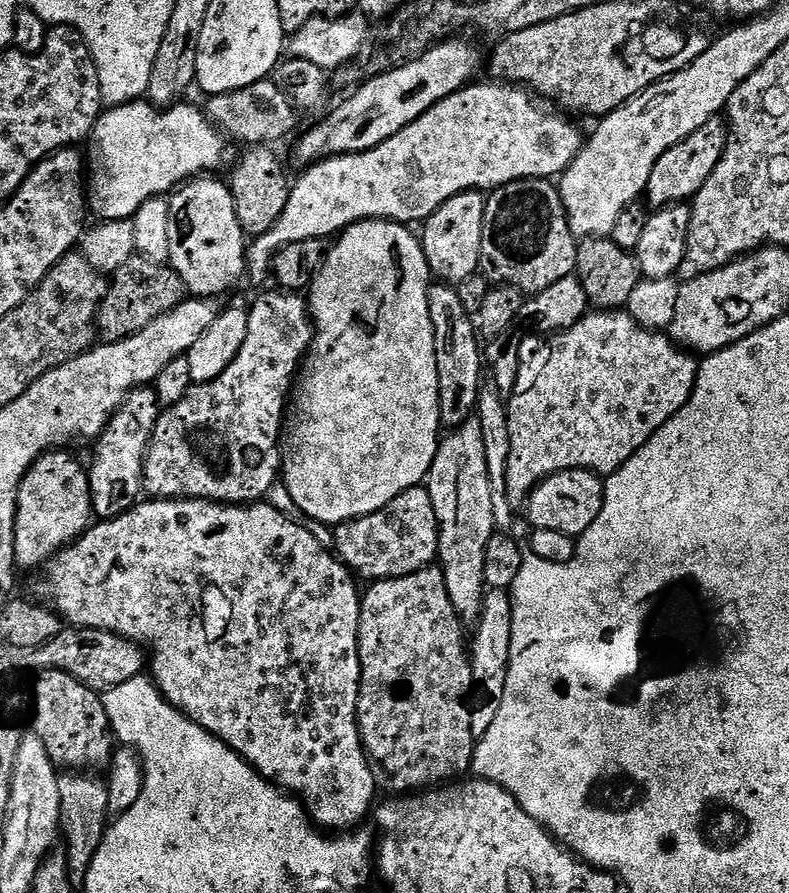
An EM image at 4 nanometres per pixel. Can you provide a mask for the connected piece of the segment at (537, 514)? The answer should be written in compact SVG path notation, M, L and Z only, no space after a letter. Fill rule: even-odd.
M571 468L547 476L526 502L531 527L558 530L558 534L577 538L583 536L586 530L590 530L590 526L594 526L594 518L602 514L605 485L605 481L597 473L590 472L586 468Z

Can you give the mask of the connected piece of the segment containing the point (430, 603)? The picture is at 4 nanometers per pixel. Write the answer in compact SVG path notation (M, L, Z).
M429 566L414 574L399 576L393 580L378 580L369 588L372 589L363 593L360 608L360 698L356 703L356 716L360 725L360 739L364 741L364 750L368 753L369 760L378 765L382 776L384 771L389 786L396 794L419 794L459 781L471 773L472 755L476 749L477 738L471 732L473 705L470 703L474 681L470 648L466 638L464 642L464 628L460 625L461 613L458 611L458 605L450 598L450 590L446 590L443 567Z

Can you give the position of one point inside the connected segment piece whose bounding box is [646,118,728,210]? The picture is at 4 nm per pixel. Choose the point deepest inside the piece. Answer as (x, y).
(678, 176)

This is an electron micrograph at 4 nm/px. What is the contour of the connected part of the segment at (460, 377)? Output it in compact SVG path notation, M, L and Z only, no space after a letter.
M443 282L431 285L432 321L436 324L436 357L440 367L440 419L455 430L465 420L473 419L480 407L480 390L486 383L486 356L480 353L478 324L455 287Z

